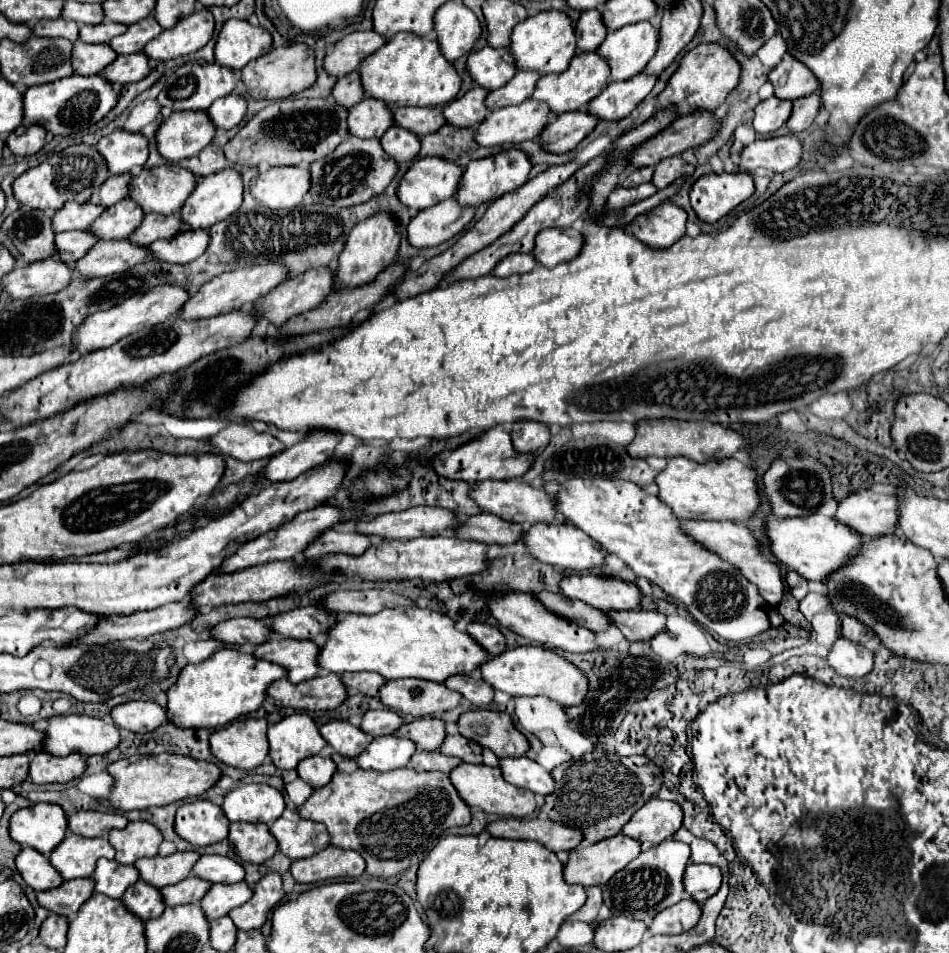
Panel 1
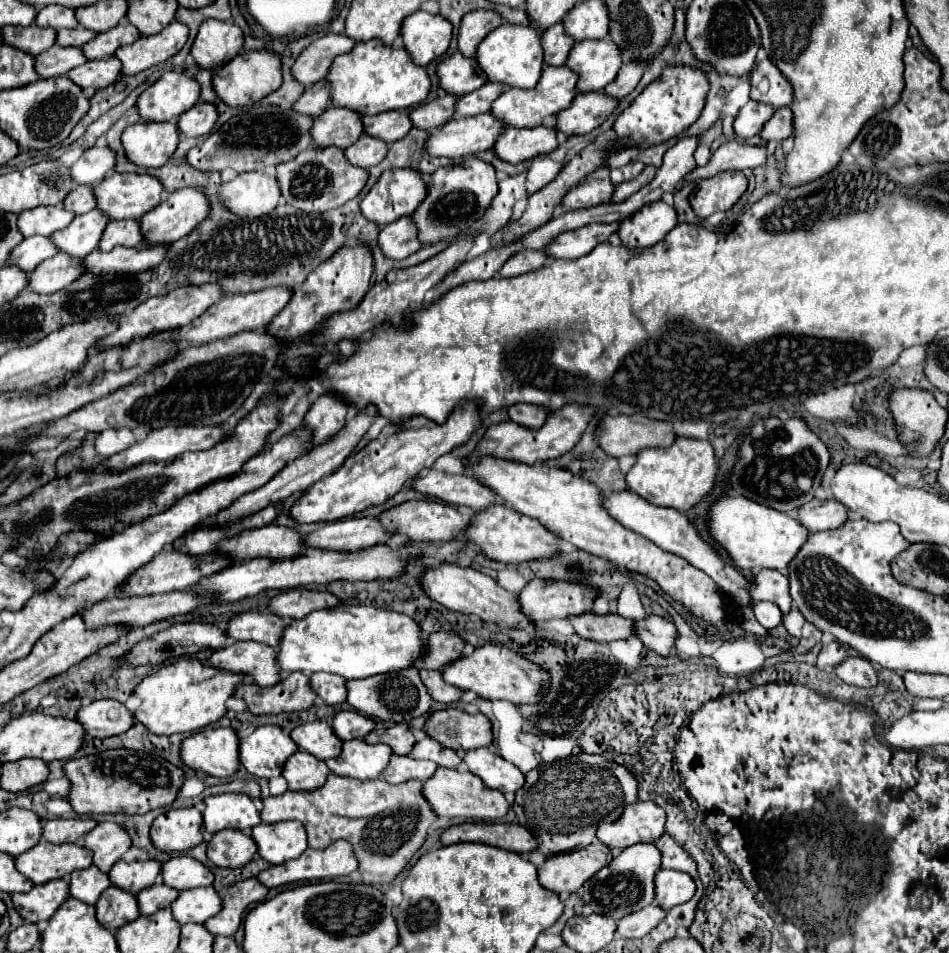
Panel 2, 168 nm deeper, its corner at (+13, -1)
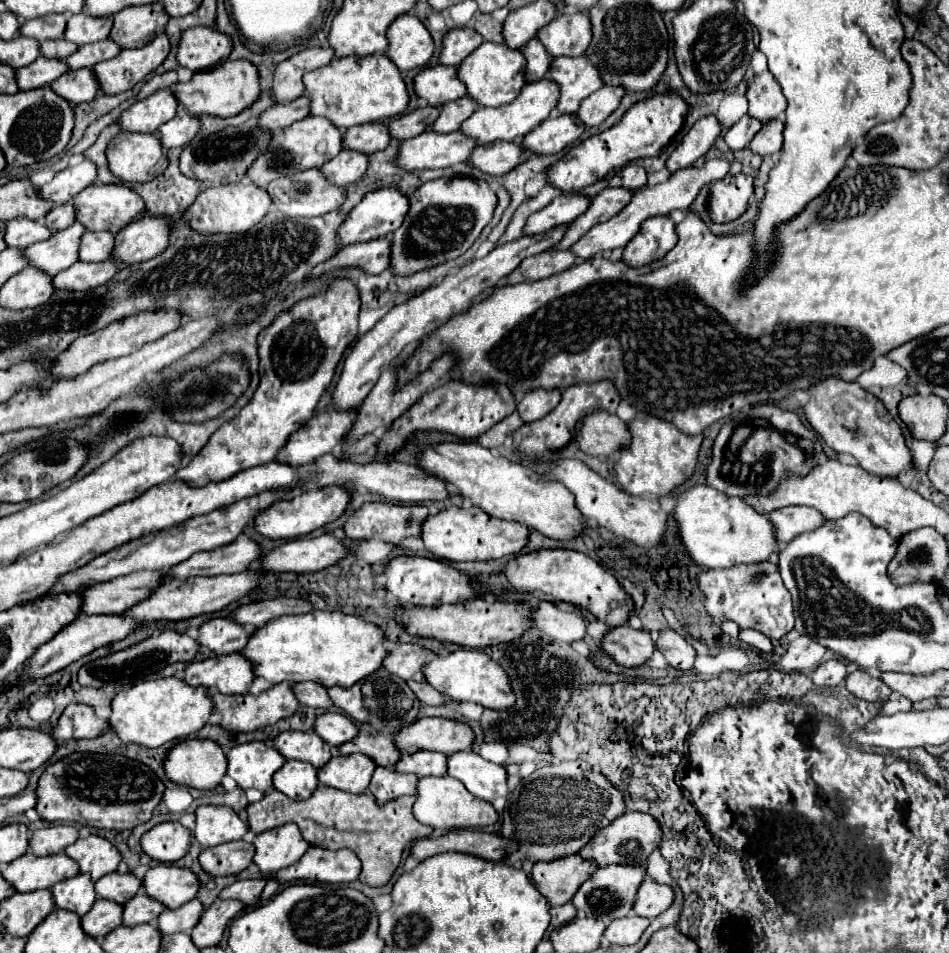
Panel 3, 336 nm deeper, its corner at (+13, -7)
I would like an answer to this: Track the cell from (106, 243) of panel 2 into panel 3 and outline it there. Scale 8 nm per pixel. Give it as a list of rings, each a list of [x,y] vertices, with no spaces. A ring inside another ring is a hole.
[[[84,232],[80,242],[80,260],[102,262],[108,260],[114,246],[112,232]]]

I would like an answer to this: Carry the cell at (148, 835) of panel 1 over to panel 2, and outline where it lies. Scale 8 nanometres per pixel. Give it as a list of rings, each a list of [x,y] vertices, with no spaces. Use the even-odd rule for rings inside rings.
[[[100,822],[92,832],[86,834],[84,846],[94,852],[94,864],[102,872],[110,872],[110,868],[132,846],[132,838],[120,824]]]

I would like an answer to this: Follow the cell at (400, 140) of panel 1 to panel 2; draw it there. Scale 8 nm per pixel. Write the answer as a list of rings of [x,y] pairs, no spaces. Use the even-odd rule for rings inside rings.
[[[362,134],[358,142],[344,150],[344,154],[354,166],[370,168],[384,160],[384,154],[388,154],[388,144],[380,142],[378,138],[368,138],[368,134]]]

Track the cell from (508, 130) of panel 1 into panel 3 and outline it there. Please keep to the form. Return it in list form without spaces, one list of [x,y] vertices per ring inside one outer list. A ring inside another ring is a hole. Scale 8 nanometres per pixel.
[[[432,130],[422,132],[416,138],[408,138],[400,144],[394,164],[400,170],[426,170],[426,168],[446,168],[470,158],[476,140],[460,134],[438,134]]]

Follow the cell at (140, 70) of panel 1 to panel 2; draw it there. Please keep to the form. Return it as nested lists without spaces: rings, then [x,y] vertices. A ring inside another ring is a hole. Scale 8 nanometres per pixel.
[[[102,58],[102,60],[88,60],[84,66],[74,68],[68,72],[68,78],[72,78],[74,84],[78,84],[86,94],[92,94],[100,88],[106,88],[114,84],[122,74],[122,64],[114,58]]]

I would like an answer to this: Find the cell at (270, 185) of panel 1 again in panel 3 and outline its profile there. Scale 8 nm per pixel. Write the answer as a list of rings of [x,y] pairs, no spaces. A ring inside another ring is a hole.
[[[222,184],[202,190],[188,206],[188,210],[184,210],[182,220],[190,226],[190,230],[200,234],[236,234],[246,232],[258,224],[266,216],[270,204],[270,196],[264,190],[256,188],[256,184]]]

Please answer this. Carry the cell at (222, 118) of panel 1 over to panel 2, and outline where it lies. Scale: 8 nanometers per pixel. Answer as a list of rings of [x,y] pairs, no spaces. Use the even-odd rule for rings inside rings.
[[[202,102],[180,116],[178,128],[182,134],[198,138],[198,136],[210,134],[216,120],[218,120],[218,106],[210,102]]]

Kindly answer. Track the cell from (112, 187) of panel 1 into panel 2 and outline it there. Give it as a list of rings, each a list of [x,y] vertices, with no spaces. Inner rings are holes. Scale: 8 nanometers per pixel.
[[[84,184],[74,186],[74,190],[66,196],[62,206],[70,212],[76,212],[76,214],[86,214],[86,212],[94,210],[96,208],[96,198],[92,194],[92,186],[84,186]]]

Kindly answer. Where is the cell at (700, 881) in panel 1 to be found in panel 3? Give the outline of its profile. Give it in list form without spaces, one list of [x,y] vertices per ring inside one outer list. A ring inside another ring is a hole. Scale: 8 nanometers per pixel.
[[[644,878],[638,892],[636,892],[636,904],[634,914],[644,918],[656,918],[660,912],[664,912],[674,900],[674,892],[670,886],[658,884],[652,878]]]

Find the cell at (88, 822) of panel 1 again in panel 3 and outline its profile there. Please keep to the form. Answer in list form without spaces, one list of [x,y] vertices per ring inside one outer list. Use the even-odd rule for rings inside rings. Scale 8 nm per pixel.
[[[58,824],[58,826],[36,830],[28,846],[36,856],[50,856],[62,852],[66,846],[70,846],[76,840],[78,840],[78,830],[74,826]]]

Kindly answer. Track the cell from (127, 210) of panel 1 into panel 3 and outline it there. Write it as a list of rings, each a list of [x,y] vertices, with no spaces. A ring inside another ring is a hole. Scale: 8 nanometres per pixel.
[[[74,222],[66,230],[52,234],[50,240],[24,248],[24,256],[28,258],[30,266],[40,268],[48,276],[56,276],[56,272],[70,268],[78,260],[80,238],[84,232],[86,228]]]

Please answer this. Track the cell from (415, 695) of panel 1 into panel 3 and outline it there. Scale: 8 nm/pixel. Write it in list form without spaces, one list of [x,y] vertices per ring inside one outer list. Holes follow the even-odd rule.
[[[386,670],[372,672],[372,676],[366,676],[364,680],[358,680],[350,688],[340,688],[332,686],[328,688],[328,694],[336,708],[340,708],[346,716],[358,722],[368,722],[372,726],[388,726],[388,728],[398,728],[398,726],[408,726],[416,720],[420,702],[416,696],[410,692],[406,682],[400,676],[392,676]]]

